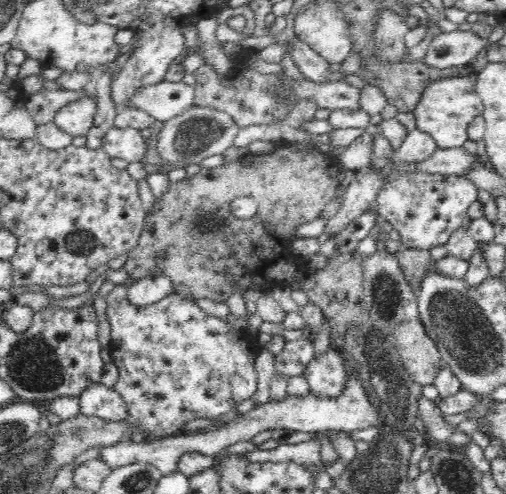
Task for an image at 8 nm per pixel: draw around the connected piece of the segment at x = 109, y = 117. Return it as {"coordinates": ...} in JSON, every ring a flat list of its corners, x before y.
{"coordinates":[[117,53,117,56,107,65,106,71,102,74,95,86,97,91,97,114,95,114,93,126,89,129,85,142,85,145,93,150,102,147,102,138,114,127,117,112,111,98,111,85,113,72,119,69,117,59,121,55,122,53]]}

